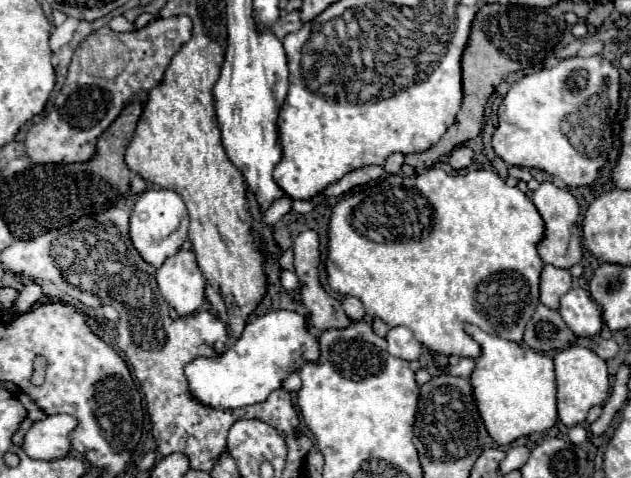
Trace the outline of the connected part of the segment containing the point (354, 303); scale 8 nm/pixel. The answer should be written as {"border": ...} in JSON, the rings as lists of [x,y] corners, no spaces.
{"border":[[[344,297],[342,307],[344,307],[344,313],[346,313],[352,321],[360,321],[360,319],[364,317],[364,307],[362,307],[360,299],[356,299],[356,297]]]}

